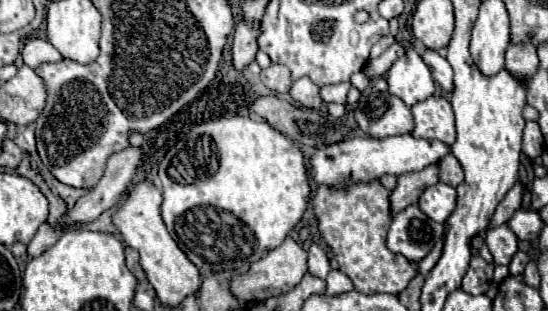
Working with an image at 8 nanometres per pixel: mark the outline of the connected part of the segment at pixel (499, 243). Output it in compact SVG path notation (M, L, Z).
M502 224L498 228L488 228L486 236L484 236L488 250L494 256L494 264L504 264L508 266L512 256L518 250L518 238L516 234L508 228L508 224Z

